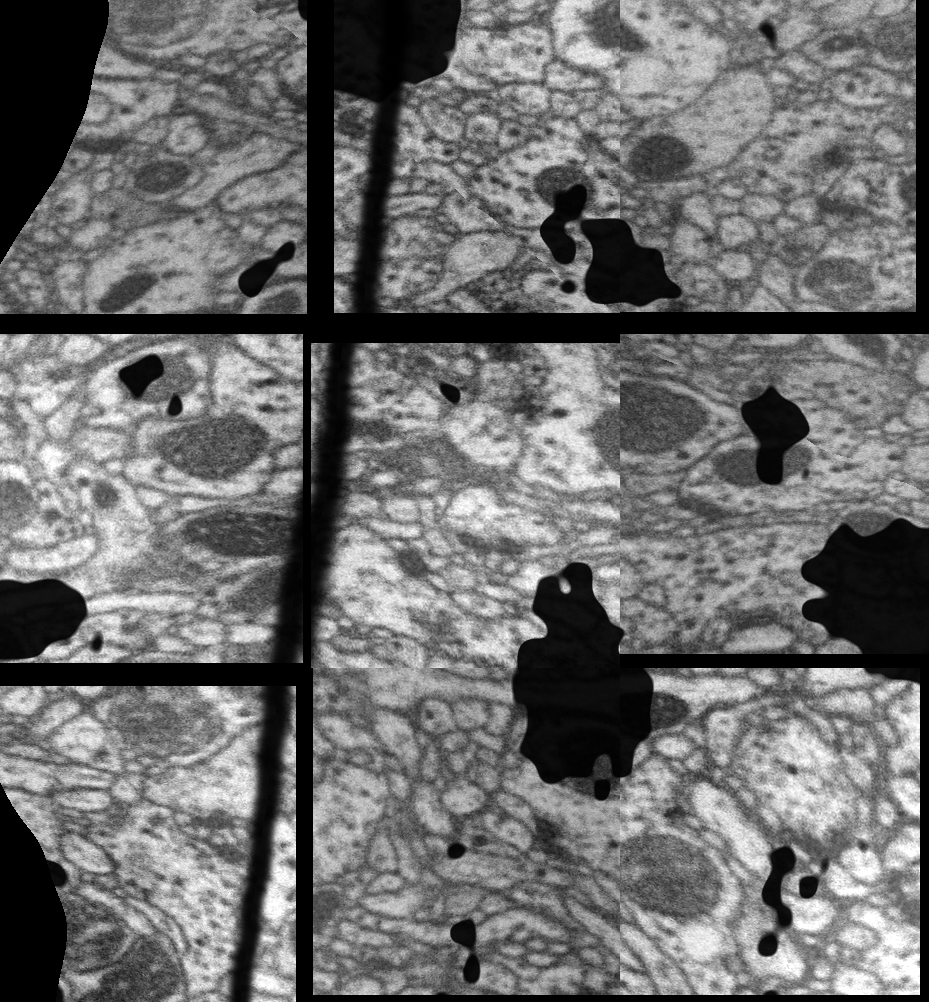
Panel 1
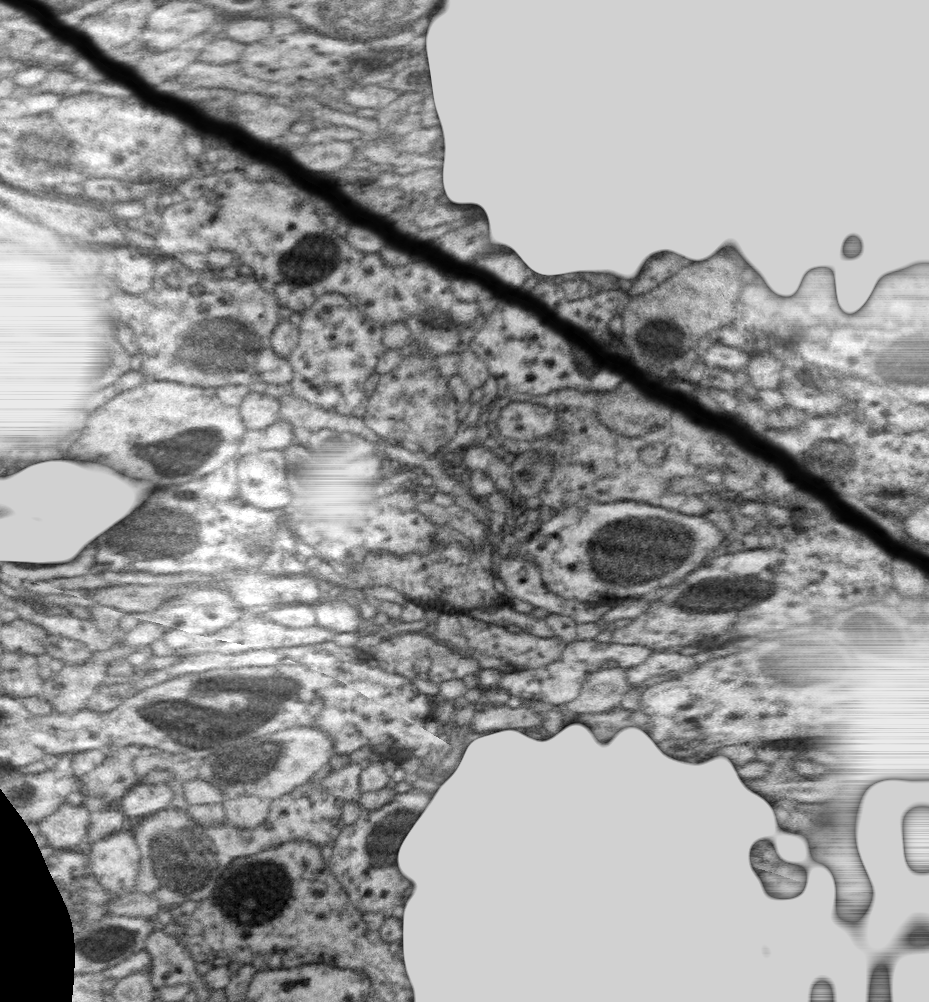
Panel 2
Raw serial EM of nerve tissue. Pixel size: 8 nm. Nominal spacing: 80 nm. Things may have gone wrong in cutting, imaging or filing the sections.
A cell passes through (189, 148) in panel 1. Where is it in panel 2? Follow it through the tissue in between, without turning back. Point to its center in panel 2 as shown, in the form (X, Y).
(129, 271)

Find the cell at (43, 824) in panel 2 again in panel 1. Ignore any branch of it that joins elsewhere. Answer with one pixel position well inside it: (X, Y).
(26, 701)

